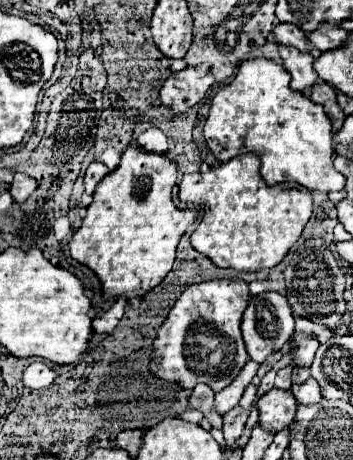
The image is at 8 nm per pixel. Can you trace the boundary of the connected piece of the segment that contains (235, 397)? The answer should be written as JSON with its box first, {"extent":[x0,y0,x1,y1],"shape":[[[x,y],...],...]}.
{"extent":[213,360,259,414],"shape":[[[247,360],[247,364],[243,366],[243,370],[237,374],[237,378],[235,378],[229,386],[225,386],[221,392],[215,394],[215,404],[213,404],[213,406],[215,406],[215,410],[217,410],[219,414],[229,412],[229,410],[239,402],[239,398],[243,396],[245,386],[251,384],[253,376],[257,374],[257,368],[259,368],[257,362]]]}

